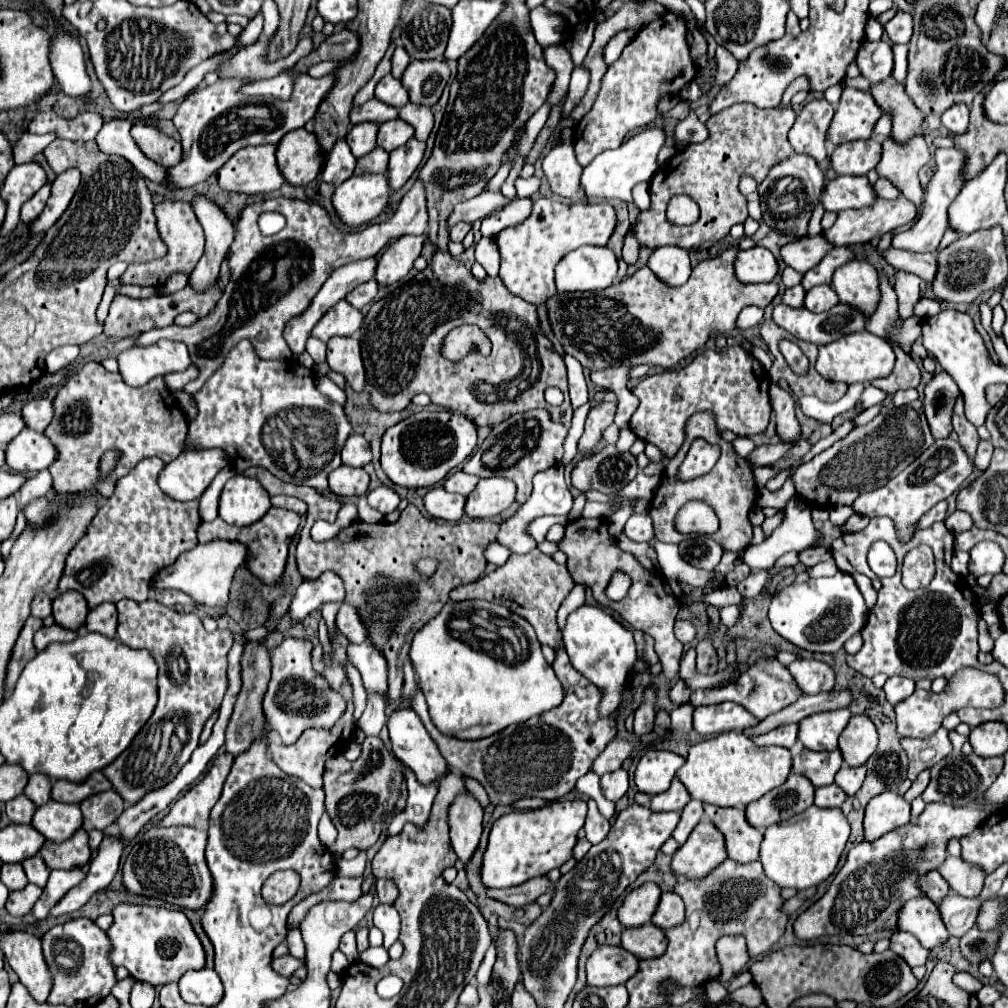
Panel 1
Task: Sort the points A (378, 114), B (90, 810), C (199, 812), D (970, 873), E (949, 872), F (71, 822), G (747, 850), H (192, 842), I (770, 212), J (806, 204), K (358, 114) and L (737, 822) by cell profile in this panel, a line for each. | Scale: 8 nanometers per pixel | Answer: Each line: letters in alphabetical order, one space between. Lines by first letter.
A K
B
C
D E
F
G L
H
I J

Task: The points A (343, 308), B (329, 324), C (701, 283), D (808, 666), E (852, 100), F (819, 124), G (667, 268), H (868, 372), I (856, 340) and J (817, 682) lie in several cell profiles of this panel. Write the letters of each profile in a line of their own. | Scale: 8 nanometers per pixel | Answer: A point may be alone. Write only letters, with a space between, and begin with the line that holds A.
A B
C
D J
E
F
G
H I

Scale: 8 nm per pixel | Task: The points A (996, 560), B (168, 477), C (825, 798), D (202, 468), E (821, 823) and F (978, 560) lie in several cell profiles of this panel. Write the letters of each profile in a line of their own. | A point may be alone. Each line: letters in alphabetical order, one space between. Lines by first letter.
A F
B D
C
E

